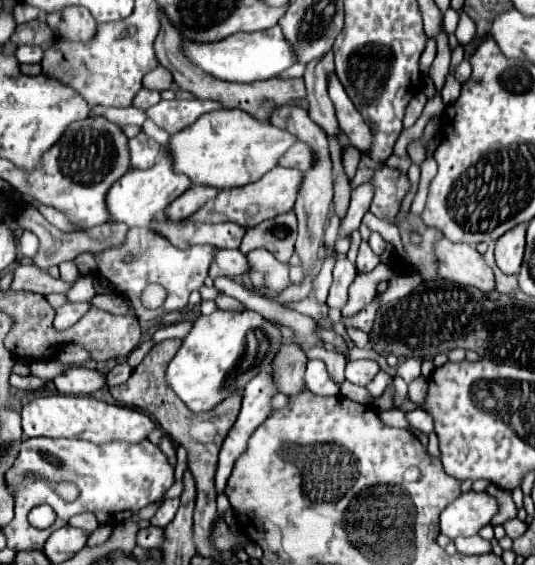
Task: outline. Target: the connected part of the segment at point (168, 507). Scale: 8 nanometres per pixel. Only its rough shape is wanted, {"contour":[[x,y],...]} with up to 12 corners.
{"contour":[[164,499],[150,523],[166,527],[178,511],[178,499]]}

